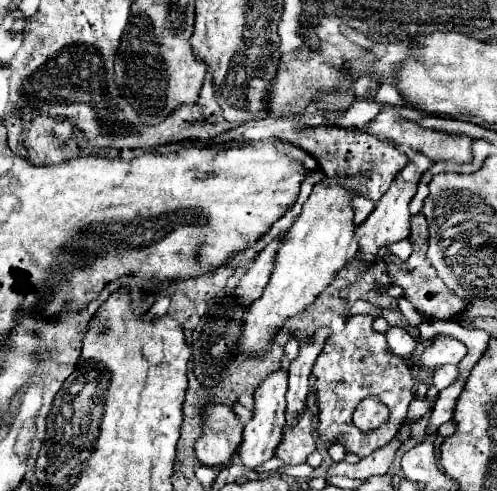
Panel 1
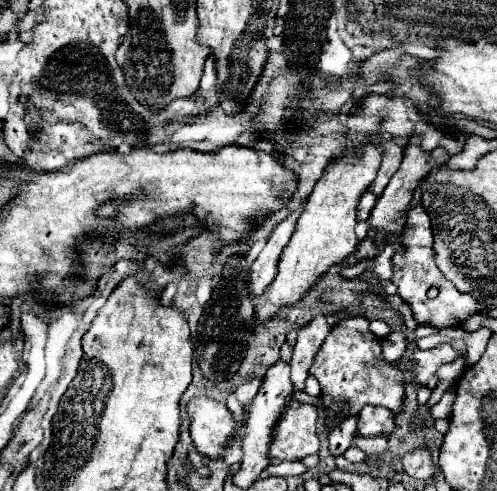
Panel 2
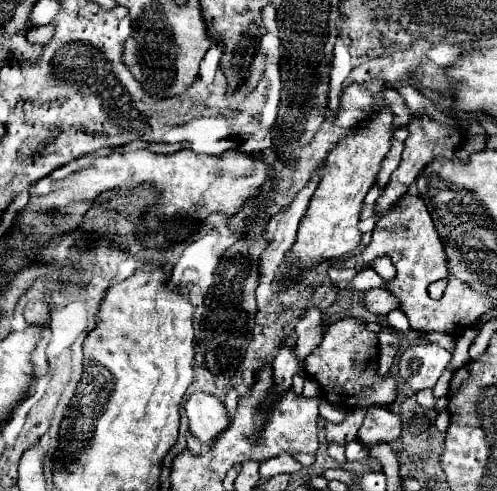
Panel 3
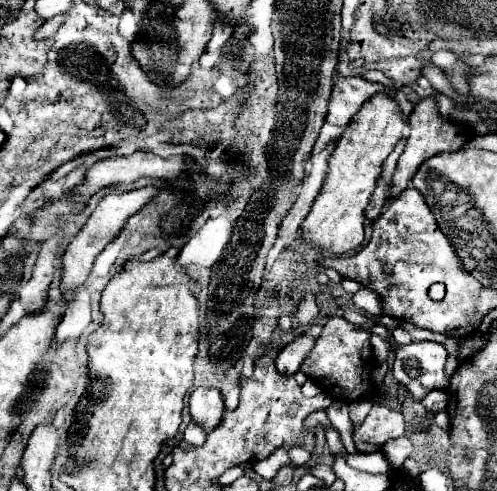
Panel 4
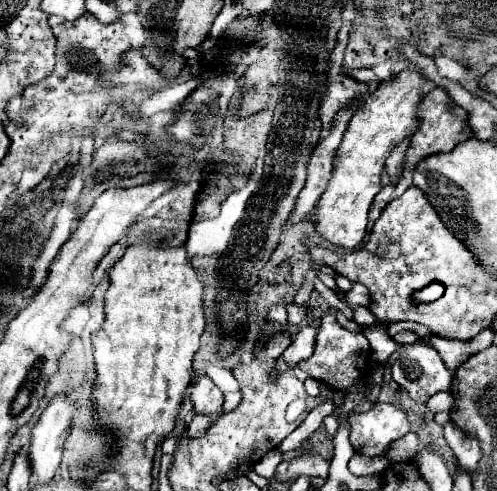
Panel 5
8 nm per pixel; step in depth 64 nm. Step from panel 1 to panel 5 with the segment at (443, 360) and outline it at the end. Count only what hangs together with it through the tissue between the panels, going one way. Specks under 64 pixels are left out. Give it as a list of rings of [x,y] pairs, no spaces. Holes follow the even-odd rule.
[[[420,340],[408,346],[392,366],[392,378],[408,390],[410,398],[424,404],[440,390],[450,390],[452,374],[434,348]]]

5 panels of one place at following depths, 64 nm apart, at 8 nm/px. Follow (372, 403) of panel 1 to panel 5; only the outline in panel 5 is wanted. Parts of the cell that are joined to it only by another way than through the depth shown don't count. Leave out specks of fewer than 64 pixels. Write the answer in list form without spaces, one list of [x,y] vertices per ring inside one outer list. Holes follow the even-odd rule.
[[[372,404],[366,412],[352,412],[348,416],[352,434],[350,442],[362,456],[382,458],[390,446],[410,432],[408,414],[394,404]]]

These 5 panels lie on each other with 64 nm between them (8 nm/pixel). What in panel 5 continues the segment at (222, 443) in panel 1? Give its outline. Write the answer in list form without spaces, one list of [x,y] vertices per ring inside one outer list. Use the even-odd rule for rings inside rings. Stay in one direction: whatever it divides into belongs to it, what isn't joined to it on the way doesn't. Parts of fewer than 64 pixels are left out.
[[[198,376],[190,386],[190,400],[194,404],[196,412],[216,416],[222,412],[222,392],[220,388],[208,378],[208,376]]]

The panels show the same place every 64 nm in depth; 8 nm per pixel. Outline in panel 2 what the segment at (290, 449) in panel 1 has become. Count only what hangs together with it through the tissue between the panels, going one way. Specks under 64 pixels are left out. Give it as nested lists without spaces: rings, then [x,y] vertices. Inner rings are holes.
[[[290,398],[274,426],[268,456],[278,460],[300,460],[308,454],[316,454],[318,452],[316,416],[318,416],[316,406],[302,404]]]

